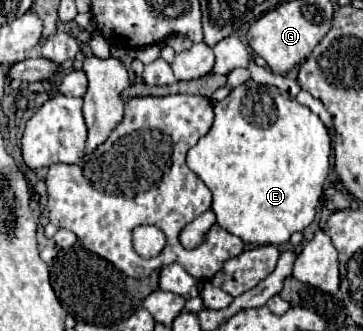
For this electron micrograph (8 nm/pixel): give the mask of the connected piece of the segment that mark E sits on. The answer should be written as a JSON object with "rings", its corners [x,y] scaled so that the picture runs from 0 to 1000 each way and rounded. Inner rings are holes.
{"rings":[[[678,245],[672,257],[661,263],[645,263],[639,281],[590,317],[590,372],[579,384],[579,396],[551,414],[551,426],[518,456],[518,505],[562,547],[562,559],[579,571],[584,583],[584,637],[595,644],[595,662],[601,662],[601,680],[661,716],[672,734],[689,734],[689,740],[782,740],[799,728],[799,710],[810,698],[837,698],[860,662],[865,662],[865,644],[871,644],[871,619],[882,607],[882,589],[887,589],[887,565],[893,565],[893,547],[909,523],[909,468],[915,468],[915,438],[909,438],[909,402],[898,390],[898,378],[882,366],[876,347],[865,347],[848,323],[826,317],[810,293],[799,293],[793,281],[782,275],[766,275],[760,263],[733,263],[733,257],[716,257],[705,245]]]}

